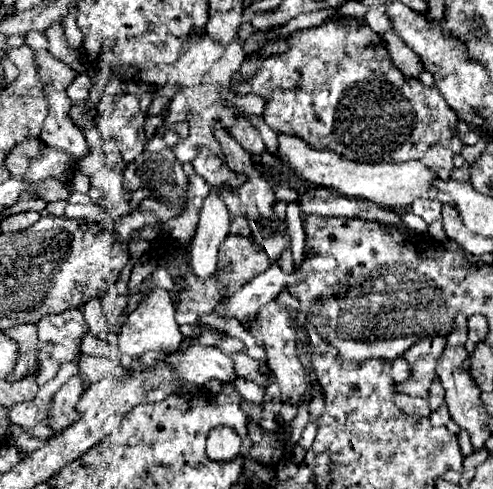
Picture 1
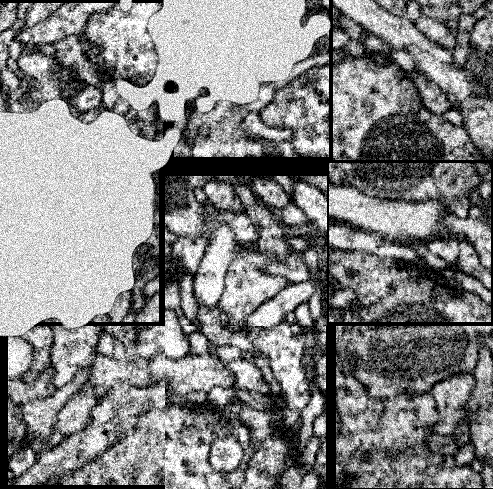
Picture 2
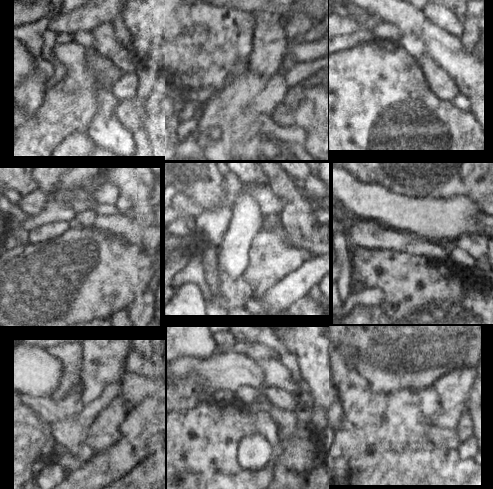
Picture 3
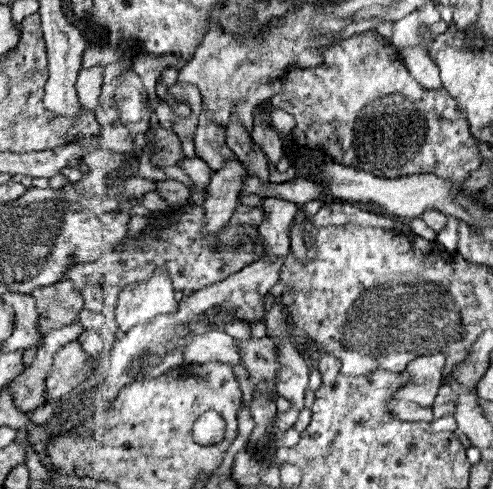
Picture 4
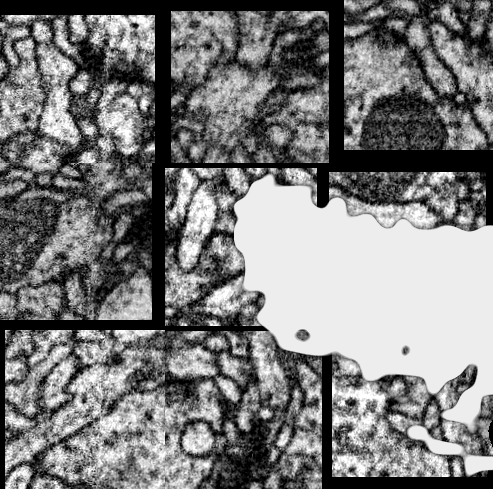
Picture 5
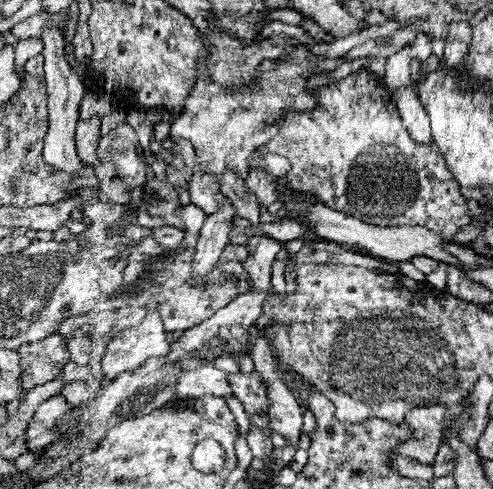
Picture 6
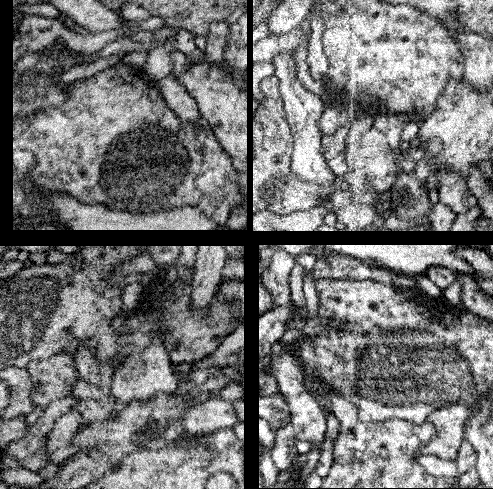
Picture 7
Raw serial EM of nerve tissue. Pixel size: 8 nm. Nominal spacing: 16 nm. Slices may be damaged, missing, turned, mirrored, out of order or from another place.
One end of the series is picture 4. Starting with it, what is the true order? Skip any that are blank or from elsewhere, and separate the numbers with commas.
4, 6, 7, 5, 1, 3, 2

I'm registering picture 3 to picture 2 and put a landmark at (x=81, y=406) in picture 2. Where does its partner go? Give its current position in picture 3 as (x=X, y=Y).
(x=110, y=422)

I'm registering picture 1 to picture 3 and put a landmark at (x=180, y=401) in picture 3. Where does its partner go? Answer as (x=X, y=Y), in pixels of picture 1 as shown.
(x=147, y=394)

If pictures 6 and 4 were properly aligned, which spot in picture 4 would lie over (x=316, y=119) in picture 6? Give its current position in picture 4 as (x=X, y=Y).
(x=319, y=77)

